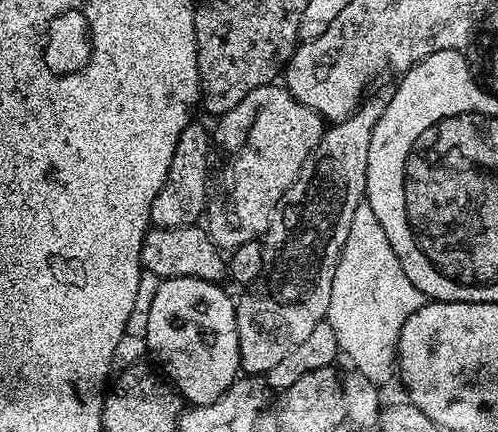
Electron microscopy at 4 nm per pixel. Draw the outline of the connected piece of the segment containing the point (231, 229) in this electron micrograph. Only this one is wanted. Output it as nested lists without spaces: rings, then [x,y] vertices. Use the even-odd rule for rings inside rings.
[[[272,82],[253,90],[253,94],[245,94],[241,102],[233,110],[229,110],[224,116],[218,117],[216,128],[213,128],[213,140],[225,155],[231,156],[227,160],[227,169],[223,172],[223,184],[227,187],[227,205],[223,208],[223,216],[227,219],[224,228],[210,229],[211,241],[220,250],[230,250],[241,246],[250,240],[259,240],[266,236],[269,230],[269,222],[289,186],[297,178],[301,166],[309,158],[309,154],[320,140],[323,139],[325,121],[318,116],[309,106],[297,102],[293,94],[286,87]]]

